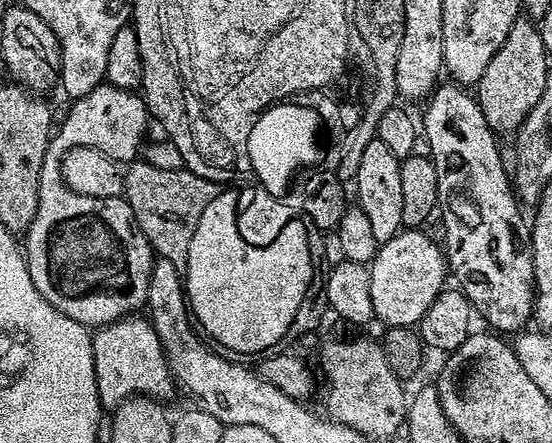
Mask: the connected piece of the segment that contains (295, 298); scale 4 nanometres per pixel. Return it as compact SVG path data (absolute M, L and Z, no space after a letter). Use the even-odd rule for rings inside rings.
M228 196L228 202L224 206L224 198L220 198L220 204L208 206L198 234L194 238L192 246L192 264L190 264L190 285L185 287L185 297L189 302L189 309L197 322L220 344L224 347L240 354L254 354L262 352L274 345L281 339L287 337L290 324L293 323L294 316L297 315L298 308L305 298L306 292L313 285L312 276L312 238L304 238L302 228L292 221L292 226L288 226L278 240L273 241L264 250L250 248L244 244L238 234L236 234L235 224L240 220L240 200L232 200ZM212 252L220 252L220 272L214 274L212 262ZM196 262L202 266L196 268Z

